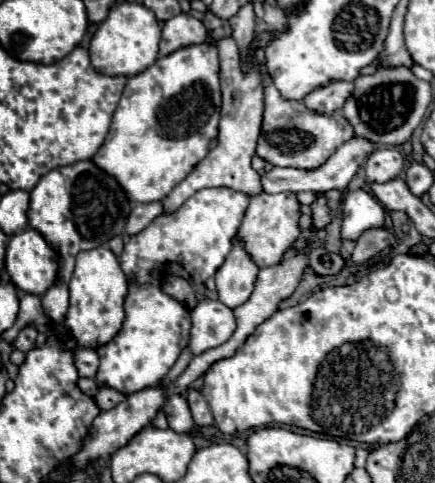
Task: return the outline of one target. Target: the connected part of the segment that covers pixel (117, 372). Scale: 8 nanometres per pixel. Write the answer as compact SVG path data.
M129 282L123 328L109 344L97 350L101 360L95 376L97 386L107 386L125 396L131 396L133 392L159 384L159 380L177 362L181 350L189 344L189 328L189 310L175 298L163 294L157 284Z

